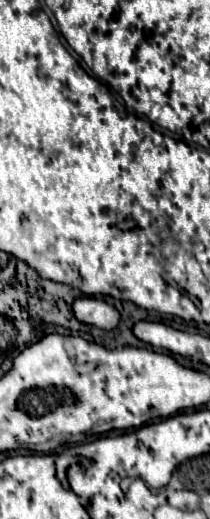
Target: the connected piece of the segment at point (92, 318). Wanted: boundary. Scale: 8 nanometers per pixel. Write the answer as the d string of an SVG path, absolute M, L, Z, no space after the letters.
M86 295L78 297L72 309L78 321L100 327L100 329L114 329L120 321L118 309L98 297L86 297Z

